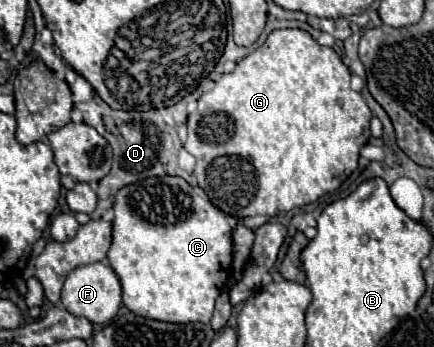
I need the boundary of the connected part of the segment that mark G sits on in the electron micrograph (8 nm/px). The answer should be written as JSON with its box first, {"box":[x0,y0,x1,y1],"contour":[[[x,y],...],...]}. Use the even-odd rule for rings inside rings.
{"box":[184,30,372,218],"contour":[[[274,30],[266,42],[254,50],[250,56],[242,58],[238,64],[234,64],[233,71],[230,73],[220,73],[215,66],[213,71],[206,77],[196,90],[201,92],[195,106],[190,106],[188,114],[188,136],[184,142],[184,148],[196,158],[196,168],[194,176],[198,180],[198,186],[206,192],[210,202],[232,216],[246,218],[246,216],[272,216],[280,212],[288,212],[296,206],[306,206],[314,200],[318,200],[322,194],[336,190],[358,166],[358,152],[360,148],[370,140],[370,118],[372,112],[366,106],[364,98],[350,88],[350,70],[344,66],[340,56],[326,46],[320,46],[308,32],[304,30]]]}

